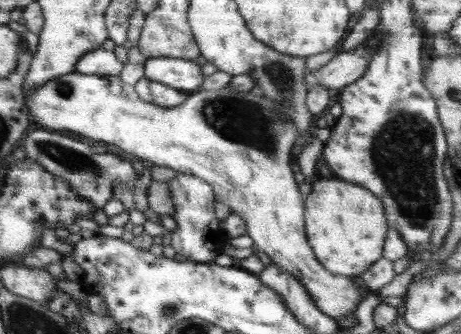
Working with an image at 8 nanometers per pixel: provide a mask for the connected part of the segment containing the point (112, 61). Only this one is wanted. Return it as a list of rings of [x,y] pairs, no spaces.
[[[107,39],[99,47],[83,53],[79,62],[75,63],[75,71],[92,75],[119,76],[125,64],[115,56],[114,46],[115,43]]]

